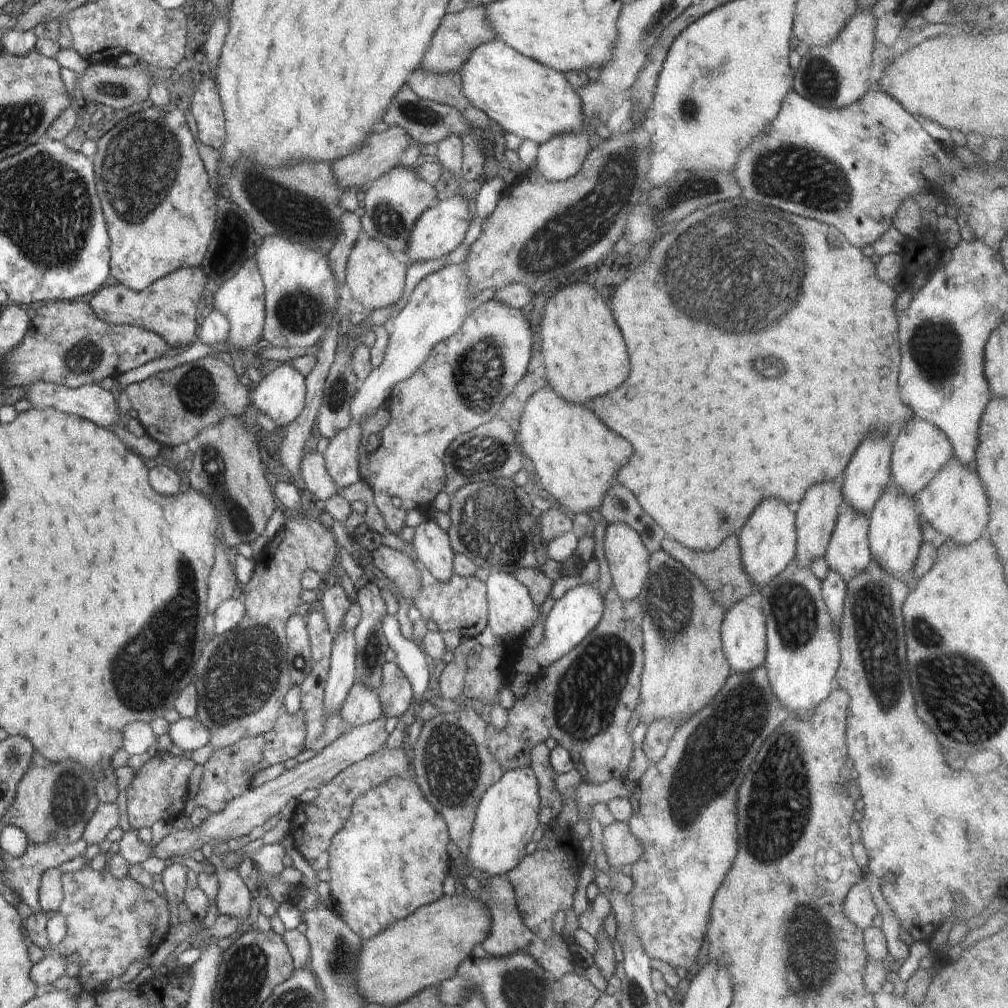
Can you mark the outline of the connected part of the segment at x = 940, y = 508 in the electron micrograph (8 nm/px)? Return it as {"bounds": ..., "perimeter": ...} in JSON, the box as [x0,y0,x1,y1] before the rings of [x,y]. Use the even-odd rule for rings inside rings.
{"bounds":[914,458,988,546],"perimeter":[[[952,458],[914,498],[921,517],[939,533],[941,539],[952,538],[953,542],[968,546],[982,536],[988,524],[988,498],[974,463],[964,467]]]}

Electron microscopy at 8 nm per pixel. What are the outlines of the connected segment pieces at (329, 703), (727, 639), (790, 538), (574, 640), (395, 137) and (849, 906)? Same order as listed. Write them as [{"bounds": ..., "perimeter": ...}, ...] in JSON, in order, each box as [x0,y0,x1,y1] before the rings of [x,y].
[{"bounds":[323,605,361,715],"perimeter":[[[352,605],[345,615],[343,630],[335,636],[331,656],[329,657],[329,674],[323,689],[323,708],[334,715],[341,710],[348,692],[355,684],[355,659],[357,649],[353,631],[361,620],[361,607]]]},{"bounds":[721,602,766,674],"perimeter":[[[740,602],[728,610],[721,627],[721,648],[729,665],[730,674],[745,674],[765,665],[766,640],[765,617],[760,609]]]},{"bounds":[738,500,797,590],"perimeter":[[[766,500],[754,510],[746,526],[738,531],[741,566],[756,589],[762,590],[794,561],[797,544],[795,521],[795,514],[788,505],[778,500]]]},{"bounds":[514,585,603,676],"perimeter":[[[580,585],[564,594],[554,602],[550,614],[544,620],[542,642],[536,648],[518,646],[518,654],[514,659],[514,668],[520,673],[538,676],[550,664],[557,662],[570,653],[598,625],[603,614],[603,598],[596,585]]]},{"bounds":[332,126,413,190],"perimeter":[[[391,126],[377,129],[361,150],[332,163],[334,175],[344,190],[346,188],[349,190],[354,188],[354,186],[364,189],[378,181],[382,175],[393,170],[401,162],[407,152],[407,148],[413,142],[404,127]]]},{"bounds":[844,882,877,931],"perimeter":[[[865,882],[852,886],[844,898],[844,914],[858,929],[864,931],[873,925],[877,907]]]}]

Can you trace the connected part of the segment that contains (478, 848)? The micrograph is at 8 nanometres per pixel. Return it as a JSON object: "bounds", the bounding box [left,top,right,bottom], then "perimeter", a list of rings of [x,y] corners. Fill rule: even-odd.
{"bounds":[467,766,540,877],"perimeter":[[[530,766],[504,773],[484,792],[478,802],[467,850],[469,866],[474,871],[492,877],[500,877],[516,868],[532,848],[531,839],[540,824],[540,808],[538,782]]]}

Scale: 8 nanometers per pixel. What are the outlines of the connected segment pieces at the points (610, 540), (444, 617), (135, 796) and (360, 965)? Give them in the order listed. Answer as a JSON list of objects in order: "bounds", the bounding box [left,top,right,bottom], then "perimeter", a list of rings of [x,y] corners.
[{"bounds":[604,524,650,602],"perimeter":[[[626,524],[608,525],[604,549],[615,594],[625,602],[635,600],[644,593],[650,556],[638,534]]]},{"bounds":[411,564,489,637],"perimeter":[[[420,564],[419,572],[421,590],[411,604],[420,611],[422,619],[433,620],[440,627],[440,632],[452,628],[459,630],[463,637],[476,637],[484,631],[489,614],[485,582],[475,576],[462,577],[453,574],[447,582],[442,583],[435,580]]]},{"bounds":[125,751,195,831],"perimeter":[[[158,751],[150,761],[147,761],[125,789],[128,819],[125,820],[129,829],[138,831],[143,827],[152,827],[158,820],[173,822],[179,815],[184,814],[188,802],[187,783],[195,763],[186,759],[176,751]]]},{"bounds":[356,892,491,1006],"perimeter":[[[465,892],[462,896],[442,896],[439,900],[418,908],[403,920],[390,924],[381,934],[363,942],[361,954],[356,966],[357,986],[367,1004],[396,1006],[408,998],[414,997],[430,985],[440,986],[446,980],[453,978],[462,961],[472,957],[473,947],[481,944],[491,930],[491,916],[487,913],[485,904],[474,893]]]}]

